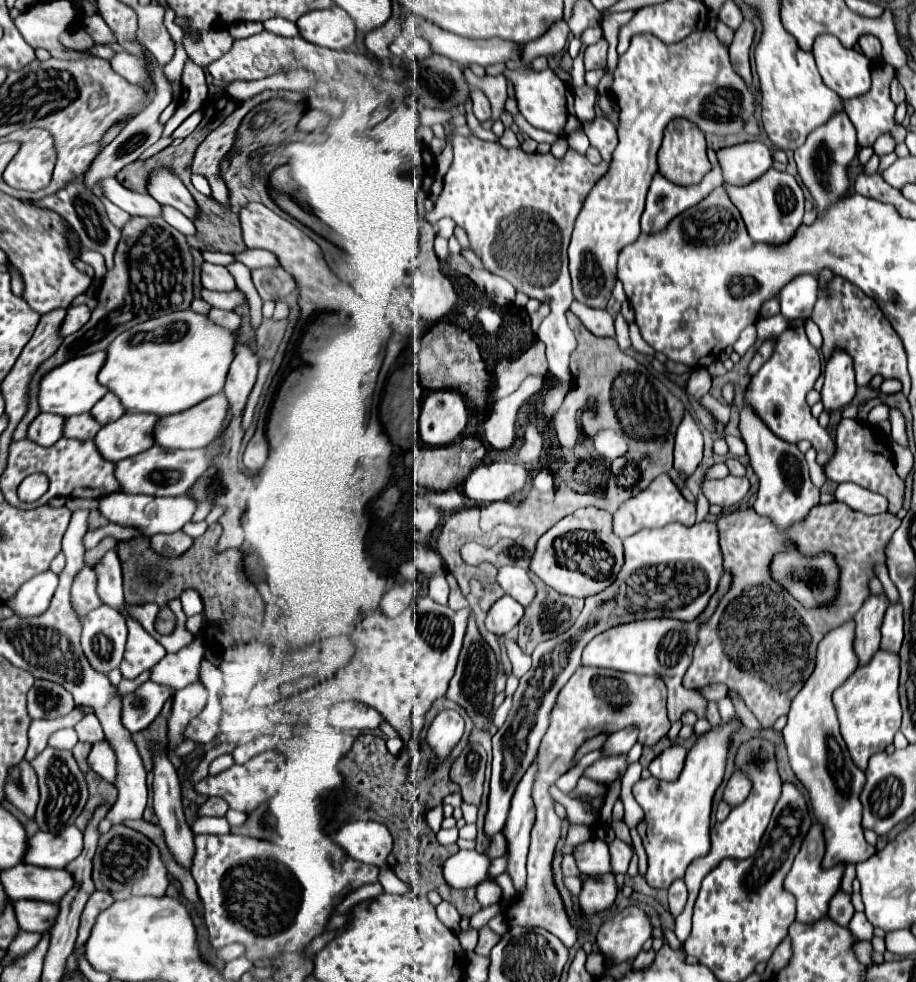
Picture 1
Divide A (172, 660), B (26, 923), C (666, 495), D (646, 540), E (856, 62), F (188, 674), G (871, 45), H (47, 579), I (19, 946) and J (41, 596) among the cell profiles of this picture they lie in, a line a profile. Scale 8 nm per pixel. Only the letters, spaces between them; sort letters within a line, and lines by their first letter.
A F
B
C
D
E
G
H J
I

